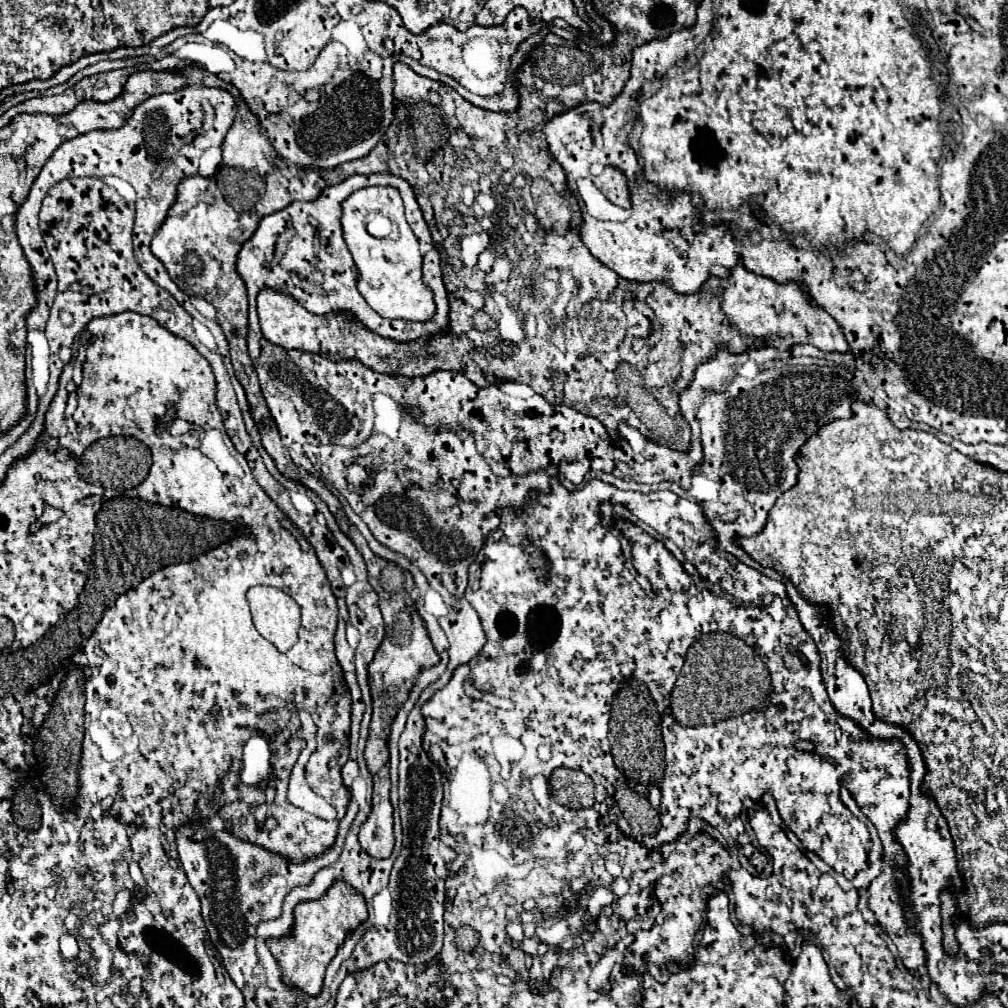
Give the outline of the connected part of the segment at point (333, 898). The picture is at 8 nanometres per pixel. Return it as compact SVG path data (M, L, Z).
M337 882L327 892L325 898L317 902L305 902L295 908L295 926L293 934L283 940L269 940L267 946L281 964L287 984L301 988L303 992L317 996L323 986L327 964L337 954L345 938L367 920L367 908L363 896L359 896L351 886Z

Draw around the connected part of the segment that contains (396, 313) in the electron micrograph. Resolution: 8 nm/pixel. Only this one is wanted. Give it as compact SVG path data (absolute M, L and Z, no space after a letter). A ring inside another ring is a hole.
M367 186L355 190L351 196L347 196L341 202L341 226L343 226L343 238L359 270L359 292L363 294L367 304L385 318L429 320L435 312L433 294L421 282L419 242L405 220L403 200L399 196L399 190L395 190L393 186ZM371 212L381 212L387 218L391 216L395 230L385 238L369 234L367 216Z

